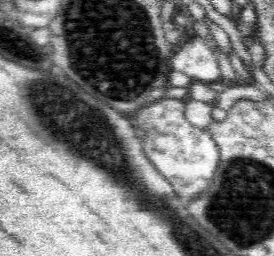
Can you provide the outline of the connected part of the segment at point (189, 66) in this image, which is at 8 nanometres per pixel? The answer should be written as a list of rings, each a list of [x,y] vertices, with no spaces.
[[[195,36],[172,55],[170,66],[173,70],[184,72],[193,81],[213,83],[222,77],[217,56],[221,56],[221,51],[213,50],[205,40]]]

